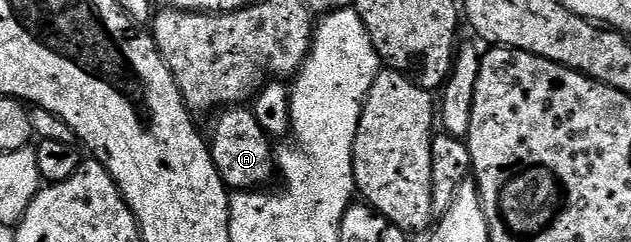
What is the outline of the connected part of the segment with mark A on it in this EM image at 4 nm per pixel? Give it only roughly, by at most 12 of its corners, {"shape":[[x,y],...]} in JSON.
{"shape":[[223,109],[211,160],[232,192],[277,171],[272,140],[251,109]]}

